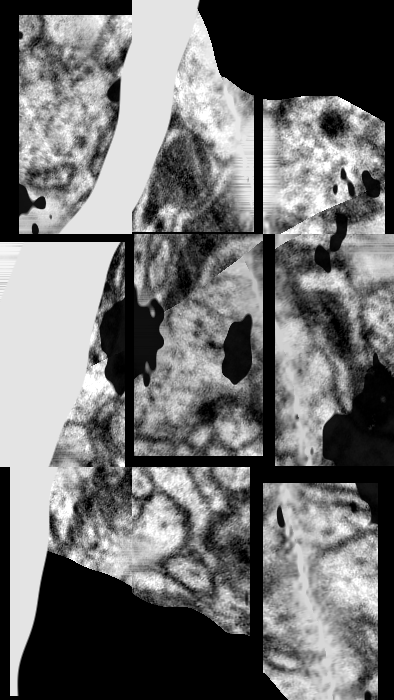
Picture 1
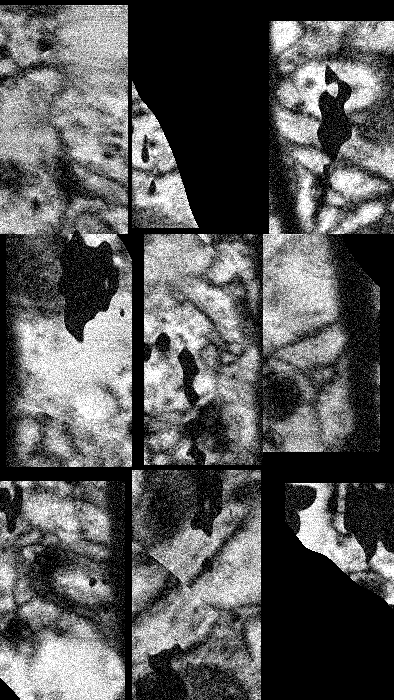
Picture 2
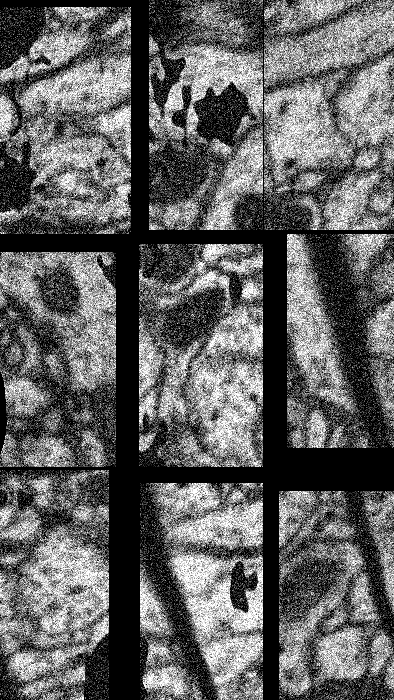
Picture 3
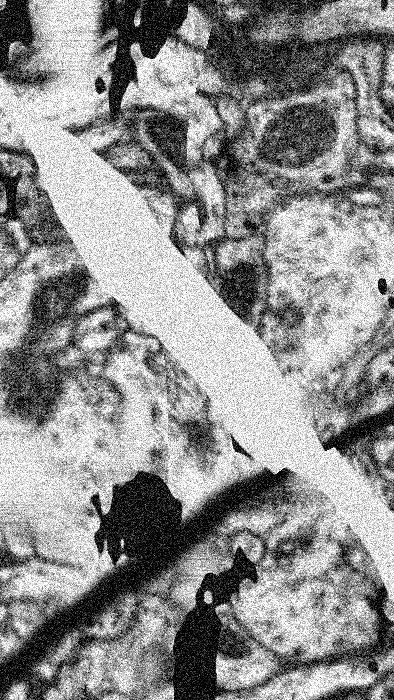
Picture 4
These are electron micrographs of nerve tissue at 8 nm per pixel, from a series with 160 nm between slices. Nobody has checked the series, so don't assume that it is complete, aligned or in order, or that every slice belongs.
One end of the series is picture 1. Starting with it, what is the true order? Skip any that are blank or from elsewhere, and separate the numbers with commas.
1, 3, 2, 4

